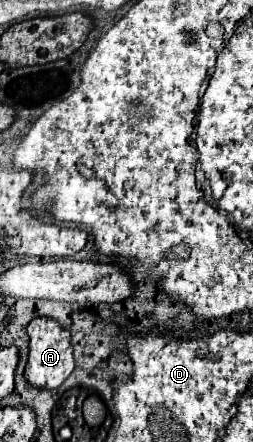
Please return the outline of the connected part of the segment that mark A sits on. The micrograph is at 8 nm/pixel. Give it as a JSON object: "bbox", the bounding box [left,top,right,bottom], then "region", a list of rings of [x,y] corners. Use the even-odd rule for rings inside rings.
{"bbox":[24,318,74,390],"region":[[[34,318],[28,324],[28,338],[30,338],[30,352],[28,352],[28,364],[24,370],[24,378],[36,388],[48,388],[48,390],[60,388],[62,382],[74,370],[72,344],[70,344],[68,330],[64,330],[56,320]]]}

